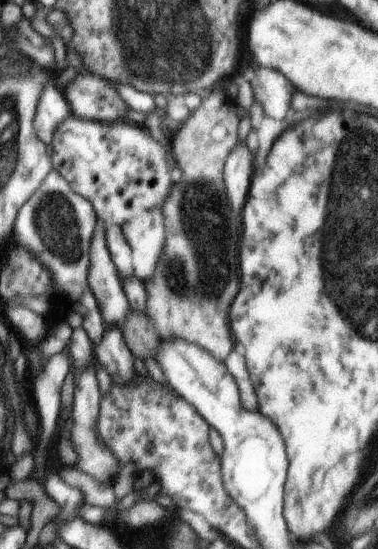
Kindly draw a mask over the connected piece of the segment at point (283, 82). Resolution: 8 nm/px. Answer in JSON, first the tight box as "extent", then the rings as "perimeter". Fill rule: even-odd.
{"extent":[249,67,294,121],"perimeter":[[[255,67],[249,79],[254,93],[253,97],[262,104],[264,111],[270,117],[280,121],[286,115],[288,107],[290,107],[290,97],[292,97],[292,91],[294,91],[294,87],[290,85],[290,81],[284,75],[280,75],[278,71],[262,67]]]}

